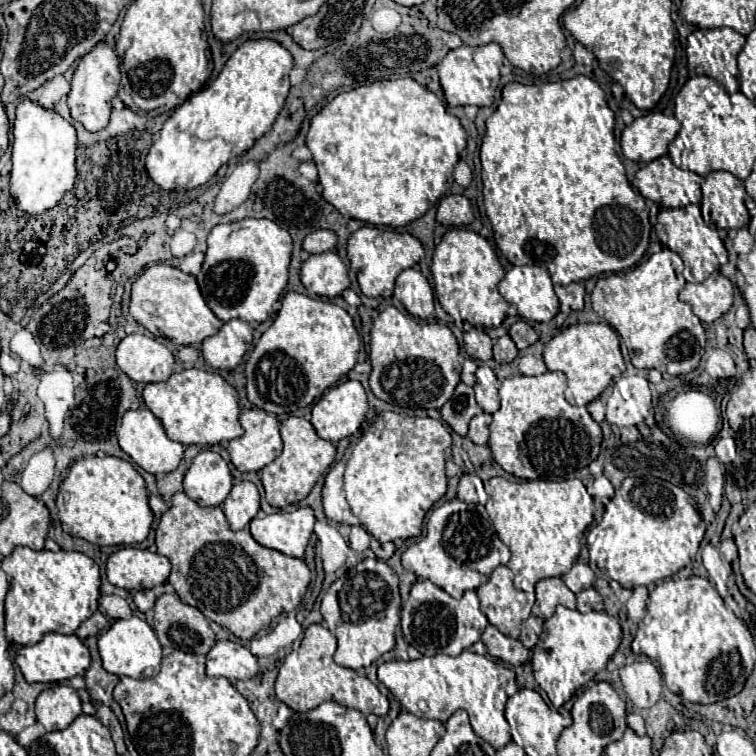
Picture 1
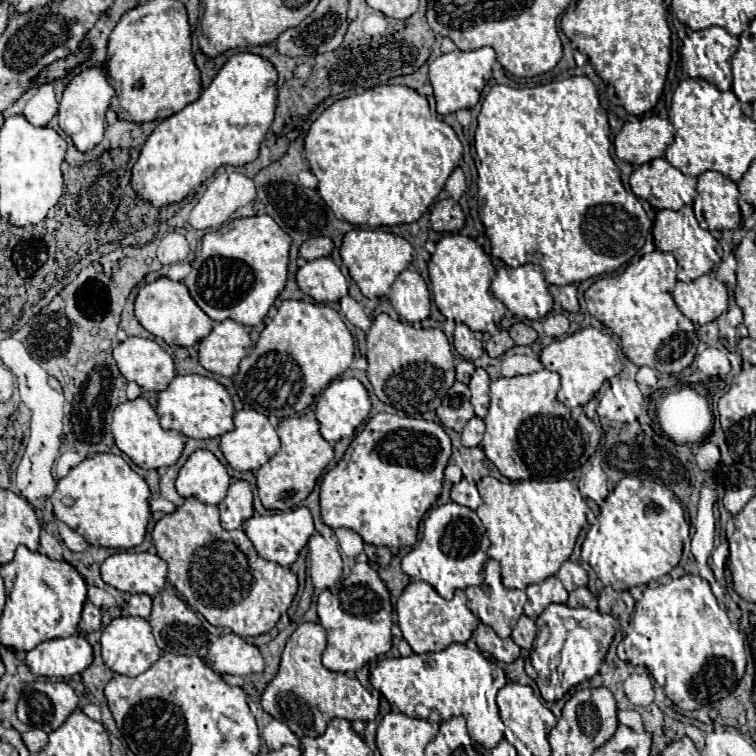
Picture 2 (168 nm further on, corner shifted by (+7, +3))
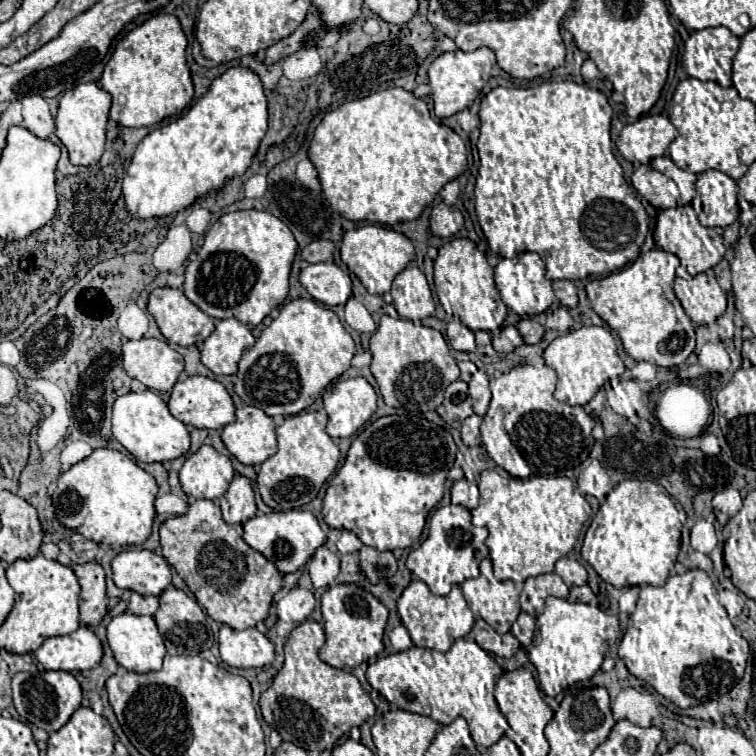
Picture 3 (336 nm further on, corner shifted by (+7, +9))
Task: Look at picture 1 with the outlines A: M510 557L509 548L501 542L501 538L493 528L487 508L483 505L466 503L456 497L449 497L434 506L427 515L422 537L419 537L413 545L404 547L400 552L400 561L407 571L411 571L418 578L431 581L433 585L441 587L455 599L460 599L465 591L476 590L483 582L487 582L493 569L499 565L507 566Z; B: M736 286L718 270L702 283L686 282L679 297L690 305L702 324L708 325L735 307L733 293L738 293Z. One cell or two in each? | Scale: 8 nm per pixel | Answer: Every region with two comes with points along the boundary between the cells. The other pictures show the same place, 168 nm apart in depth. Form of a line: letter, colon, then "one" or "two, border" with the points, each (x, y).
A: one
B: one

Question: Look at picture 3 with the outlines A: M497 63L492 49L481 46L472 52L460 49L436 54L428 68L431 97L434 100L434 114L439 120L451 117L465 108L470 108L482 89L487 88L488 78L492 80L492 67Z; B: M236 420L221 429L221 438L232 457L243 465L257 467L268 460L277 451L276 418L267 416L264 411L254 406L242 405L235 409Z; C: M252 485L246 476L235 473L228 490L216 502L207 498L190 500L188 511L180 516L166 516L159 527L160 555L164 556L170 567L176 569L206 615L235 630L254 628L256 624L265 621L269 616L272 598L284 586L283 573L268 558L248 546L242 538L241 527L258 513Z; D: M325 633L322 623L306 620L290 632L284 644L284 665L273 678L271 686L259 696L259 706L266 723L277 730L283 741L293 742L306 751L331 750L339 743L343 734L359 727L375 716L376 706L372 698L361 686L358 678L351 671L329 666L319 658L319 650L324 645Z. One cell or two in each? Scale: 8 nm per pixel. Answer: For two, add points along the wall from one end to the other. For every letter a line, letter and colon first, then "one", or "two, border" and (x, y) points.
A: one
B: one
C: two, border (216, 502), (220, 509), (220, 515), (227, 523), (241, 526)
D: one

